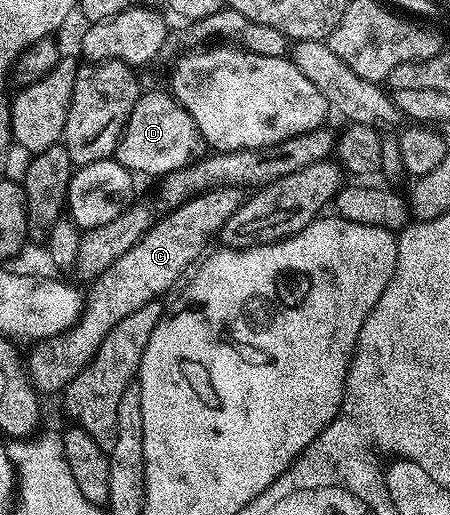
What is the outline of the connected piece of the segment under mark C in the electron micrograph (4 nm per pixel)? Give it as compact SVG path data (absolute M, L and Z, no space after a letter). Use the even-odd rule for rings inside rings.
M242 187L214 188L170 209L164 220L156 219L146 234L132 248L125 250L125 254L121 254L109 270L95 277L90 285L91 294L86 295L85 309L79 323L68 332L34 345L35 353L31 360L29 358L29 373L38 391L43 394L62 393L71 379L91 361L93 354L97 354L105 334L109 334L121 318L133 314L133 310L141 310L141 306L149 302L163 298L182 278L183 271L187 267L190 269L208 251L207 243L218 237L225 222L229 222L232 214L243 205L244 199Z

